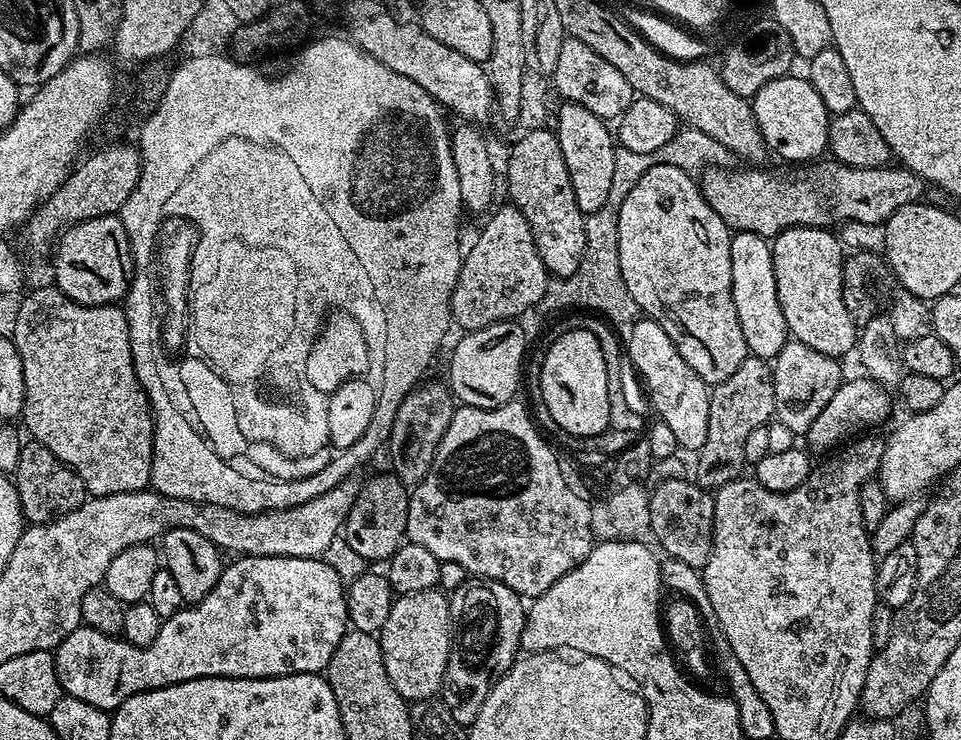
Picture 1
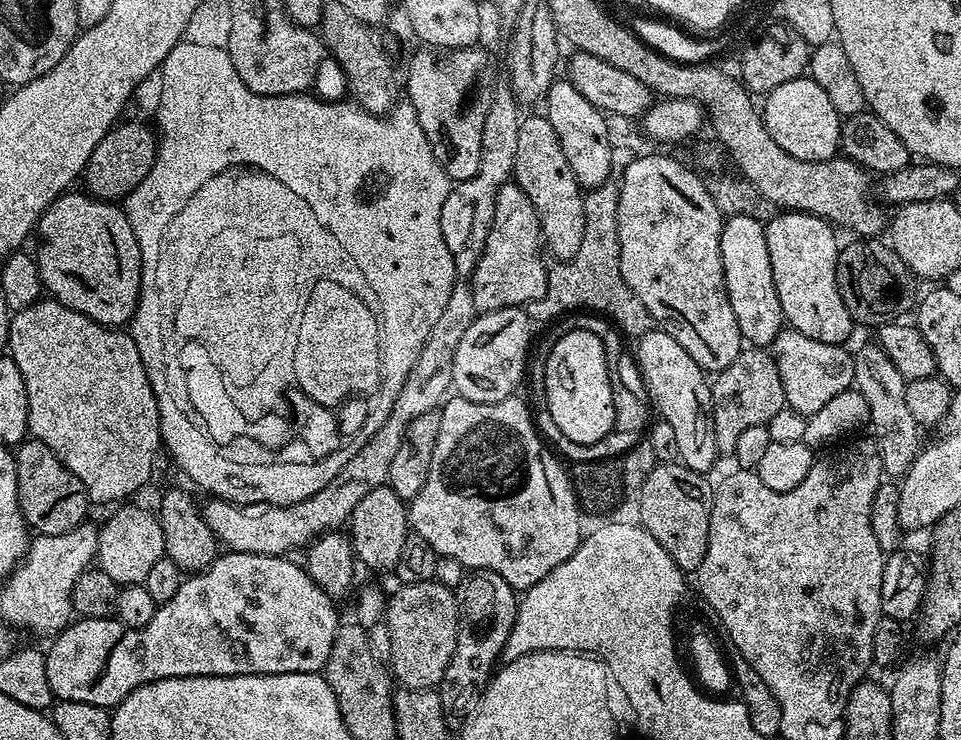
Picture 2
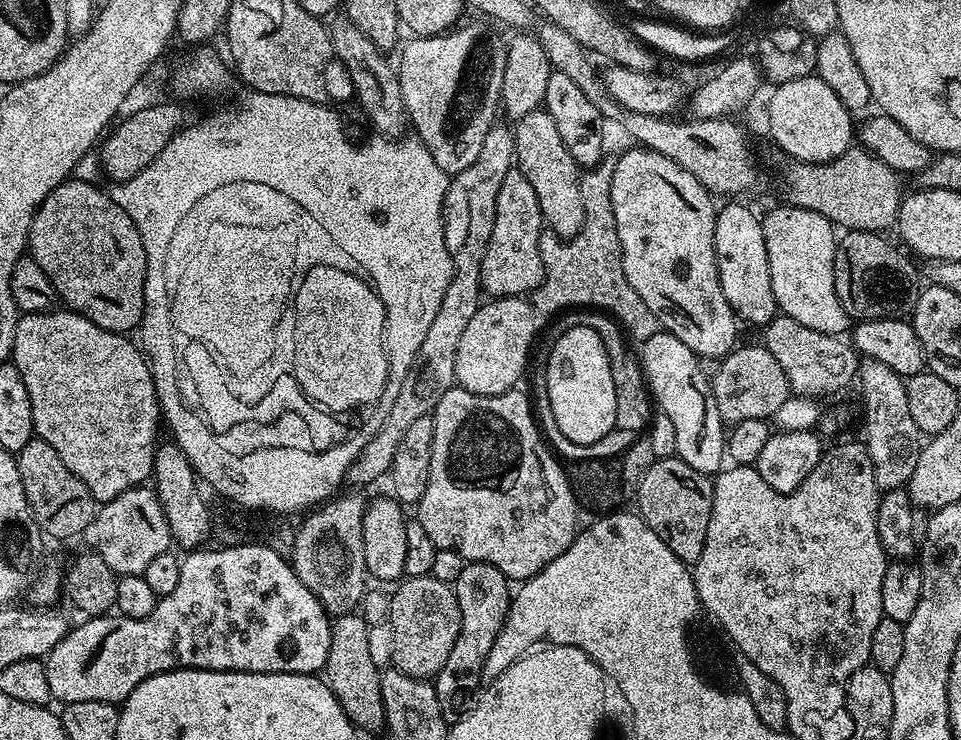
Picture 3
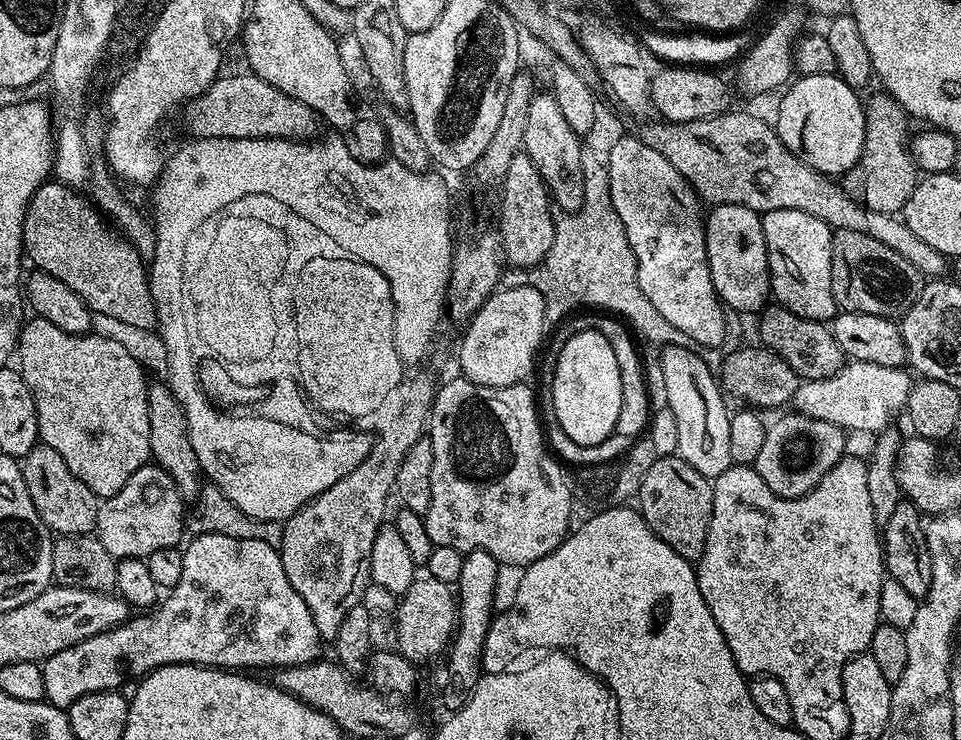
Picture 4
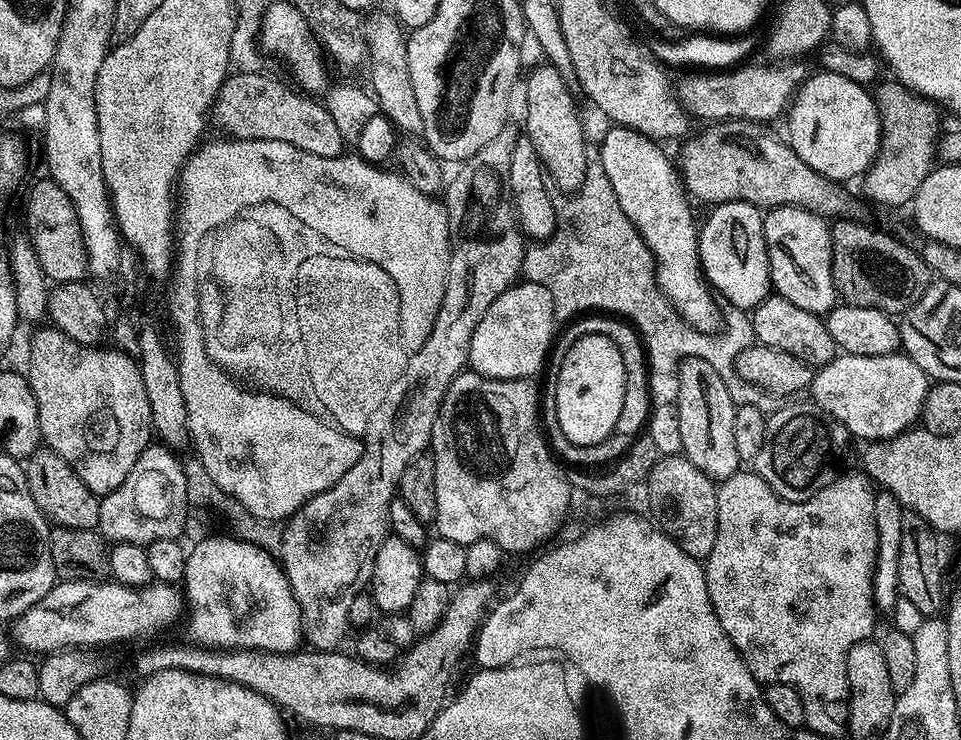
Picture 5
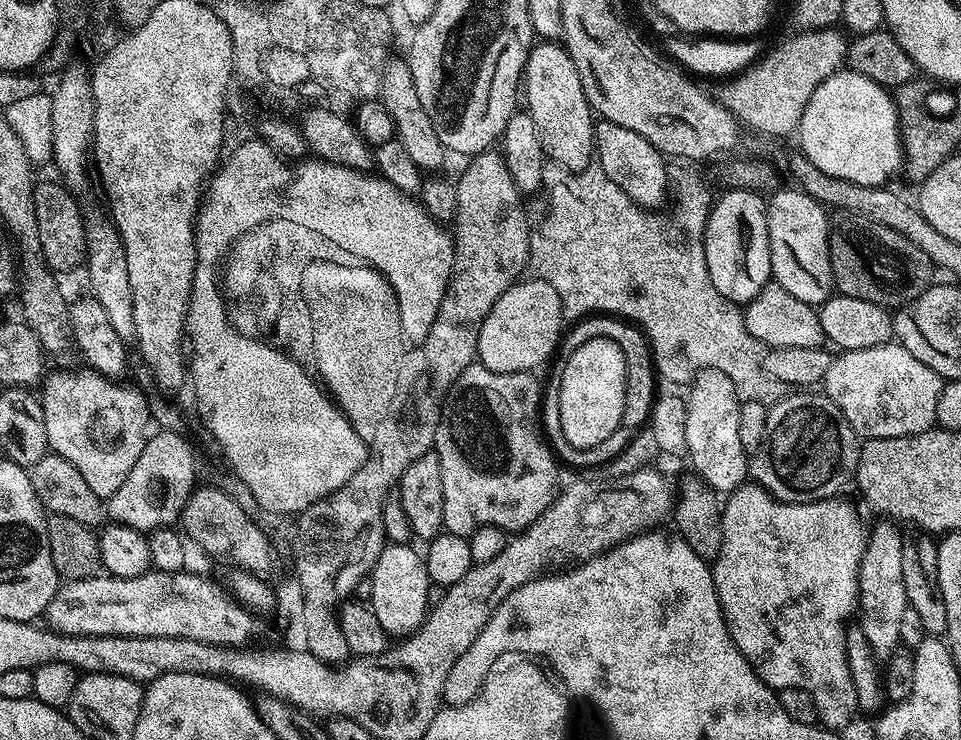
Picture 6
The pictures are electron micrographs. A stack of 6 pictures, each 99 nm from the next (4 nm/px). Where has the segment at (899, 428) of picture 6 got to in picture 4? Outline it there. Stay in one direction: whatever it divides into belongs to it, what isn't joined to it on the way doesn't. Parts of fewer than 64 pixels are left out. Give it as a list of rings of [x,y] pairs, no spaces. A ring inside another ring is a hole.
[[[853,360],[826,378],[803,381],[794,394],[791,407],[810,418],[834,422],[834,426],[843,428],[849,433],[879,434],[895,421],[892,419],[899,412],[901,415],[907,409],[914,380],[906,373],[904,368],[878,366],[874,362]]]

